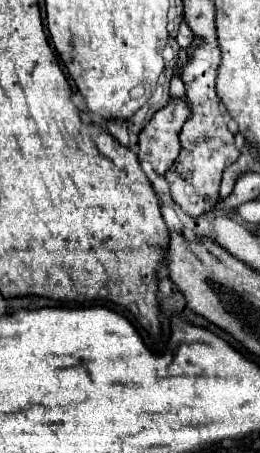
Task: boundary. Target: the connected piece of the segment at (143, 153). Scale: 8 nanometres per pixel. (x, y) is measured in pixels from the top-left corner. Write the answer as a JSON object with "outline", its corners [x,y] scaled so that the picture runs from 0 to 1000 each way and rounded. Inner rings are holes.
{"outline":[[[669,221],[592,252],[538,291],[531,353],[569,353],[600,384],[638,384],[692,336],[685,296],[731,256],[715,221]]]}

